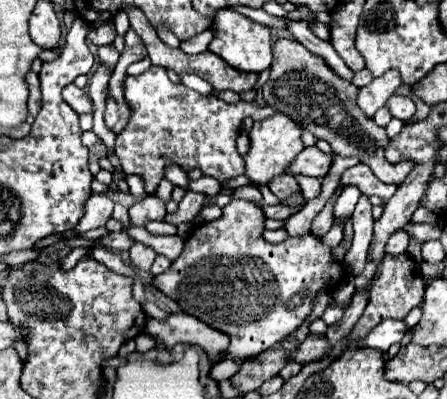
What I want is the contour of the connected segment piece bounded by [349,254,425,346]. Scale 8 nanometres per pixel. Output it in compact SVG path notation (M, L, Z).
M409 254L385 256L373 280L373 286L369 292L369 304L363 316L359 318L359 322L355 324L355 332L351 332L349 336L349 346L351 346L351 340L355 340L355 336L367 336L367 332L371 332L381 320L387 320L387 318L403 320L411 312L411 308L415 308L421 302L423 294L425 294L425 284L421 278L419 264Z

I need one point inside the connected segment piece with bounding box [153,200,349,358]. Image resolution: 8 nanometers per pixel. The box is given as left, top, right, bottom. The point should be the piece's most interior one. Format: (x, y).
(257, 293)

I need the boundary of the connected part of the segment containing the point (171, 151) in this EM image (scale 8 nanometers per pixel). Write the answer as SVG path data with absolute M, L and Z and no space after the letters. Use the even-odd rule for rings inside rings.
M151 66L147 72L139 76L127 76L125 78L125 98L131 108L131 120L127 128L115 140L115 154L121 158L121 164L127 174L137 174L143 178L147 194L155 194L159 182L165 178L167 164L177 164L185 172L199 168L205 176L211 176L219 180L221 184L225 184L227 180L235 176L245 174L245 162L235 148L235 140L239 136L243 118L247 116L251 116L253 120L261 118L263 110L255 102L227 104L215 96L201 96L199 92L183 84L173 84L167 78L165 68L159 68L159 66Z

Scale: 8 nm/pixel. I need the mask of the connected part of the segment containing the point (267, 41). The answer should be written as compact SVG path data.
M221 8L215 16L215 24L211 28L213 40L209 44L209 50L215 52L219 58L223 58L231 68L239 72L253 72L261 74L271 66L273 54L271 54L271 32L267 26L257 24L241 14L237 14L231 8Z

